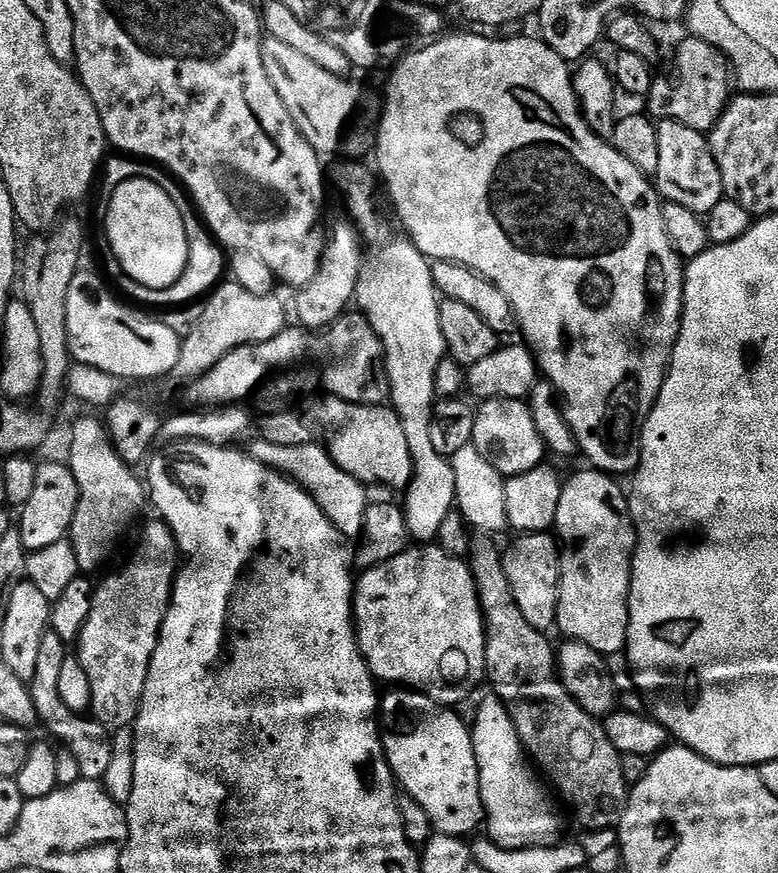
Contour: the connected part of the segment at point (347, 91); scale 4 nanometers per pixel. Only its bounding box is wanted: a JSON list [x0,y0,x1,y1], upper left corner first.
[262,35,374,157]

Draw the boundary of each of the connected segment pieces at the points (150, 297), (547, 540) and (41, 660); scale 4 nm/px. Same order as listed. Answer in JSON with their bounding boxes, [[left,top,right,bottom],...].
[[115,162,225,308],[503,531,561,633],[28,631,112,781]]

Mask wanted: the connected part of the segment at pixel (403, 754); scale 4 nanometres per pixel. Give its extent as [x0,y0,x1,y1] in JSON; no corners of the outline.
[378,690,485,838]

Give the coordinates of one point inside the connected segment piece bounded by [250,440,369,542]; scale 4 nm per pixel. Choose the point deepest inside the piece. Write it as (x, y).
(344, 500)

